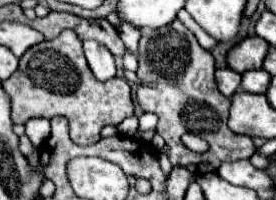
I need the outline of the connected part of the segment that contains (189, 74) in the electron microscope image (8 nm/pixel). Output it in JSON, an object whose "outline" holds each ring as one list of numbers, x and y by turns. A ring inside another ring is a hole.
{"outline":[[178,19,156,31,144,31,140,37,138,53,138,77,142,81,156,81,156,87,138,87,136,99,142,111,158,115,158,133,168,145,168,157,172,165,190,169,196,175,216,173,220,163,248,159,256,153,256,145,246,135,236,135,226,125,230,99,224,97,214,81,214,57,202,49,192,31,188,31],[184,133,194,133,208,141,210,149,198,155,186,149,180,141]]}

